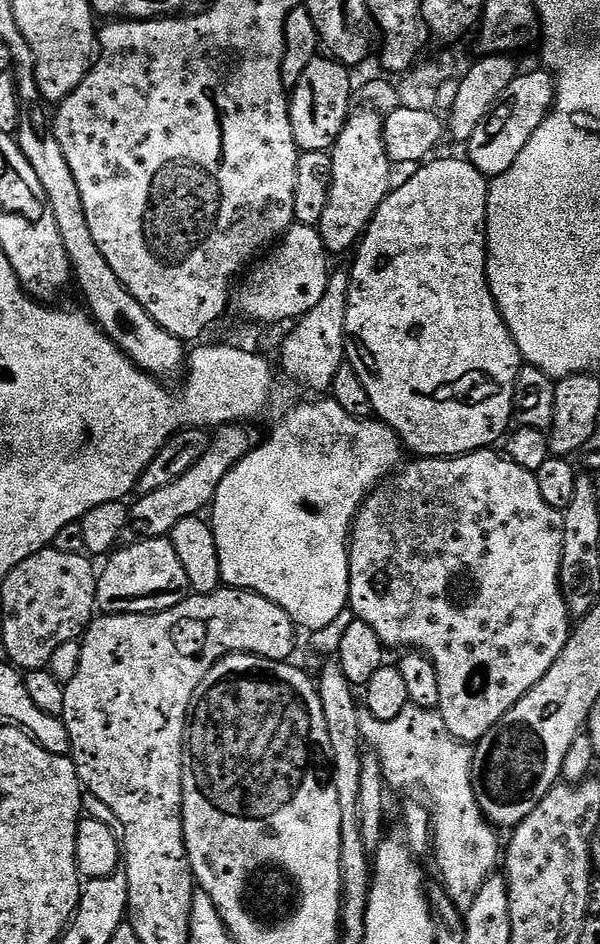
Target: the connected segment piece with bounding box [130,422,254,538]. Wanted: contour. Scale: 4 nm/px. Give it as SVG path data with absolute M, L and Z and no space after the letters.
M240 422L223 425L217 431L220 433L209 439L207 450L196 459L194 466L190 466L190 470L186 470L178 479L158 490L143 493L139 497L140 501L131 505L131 519L148 520L147 535L152 538L164 538L178 522L182 522L182 518L203 513L203 508L205 511L216 496L222 478L226 478L232 467L254 447L251 434L244 428L247 427Z

